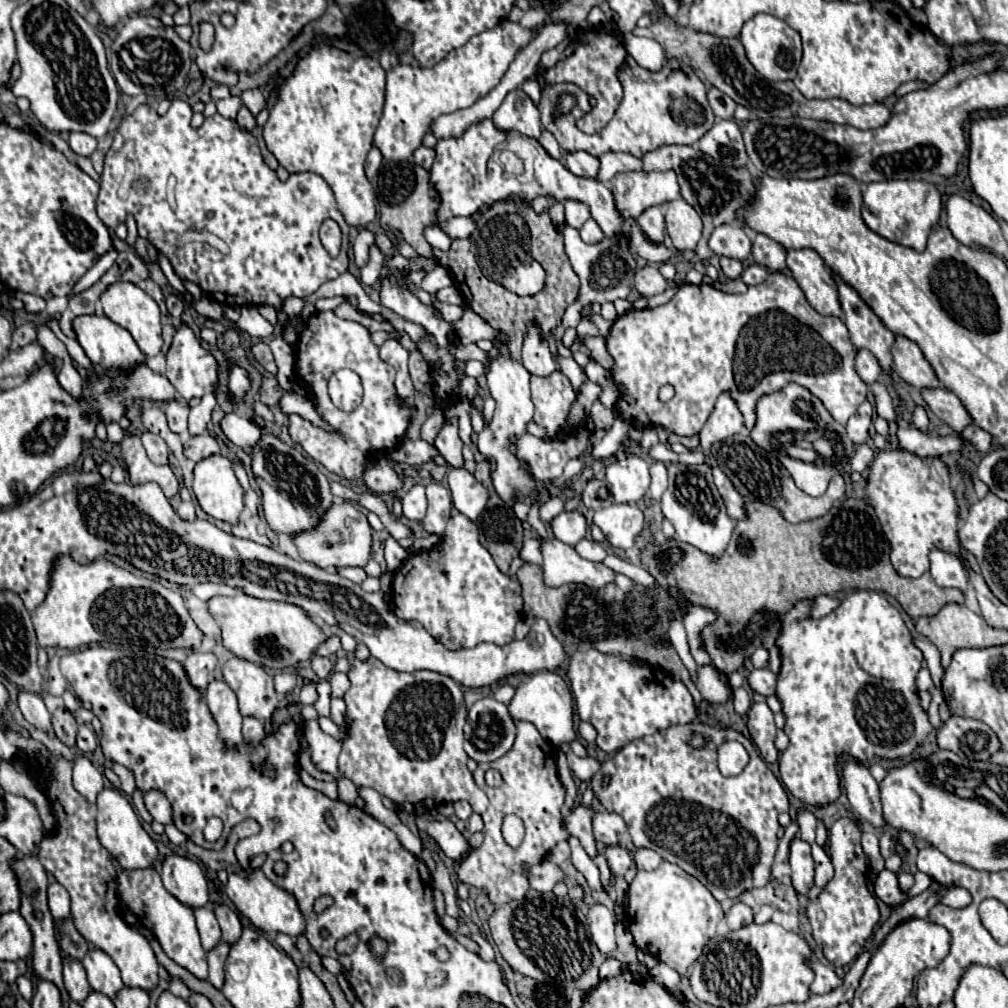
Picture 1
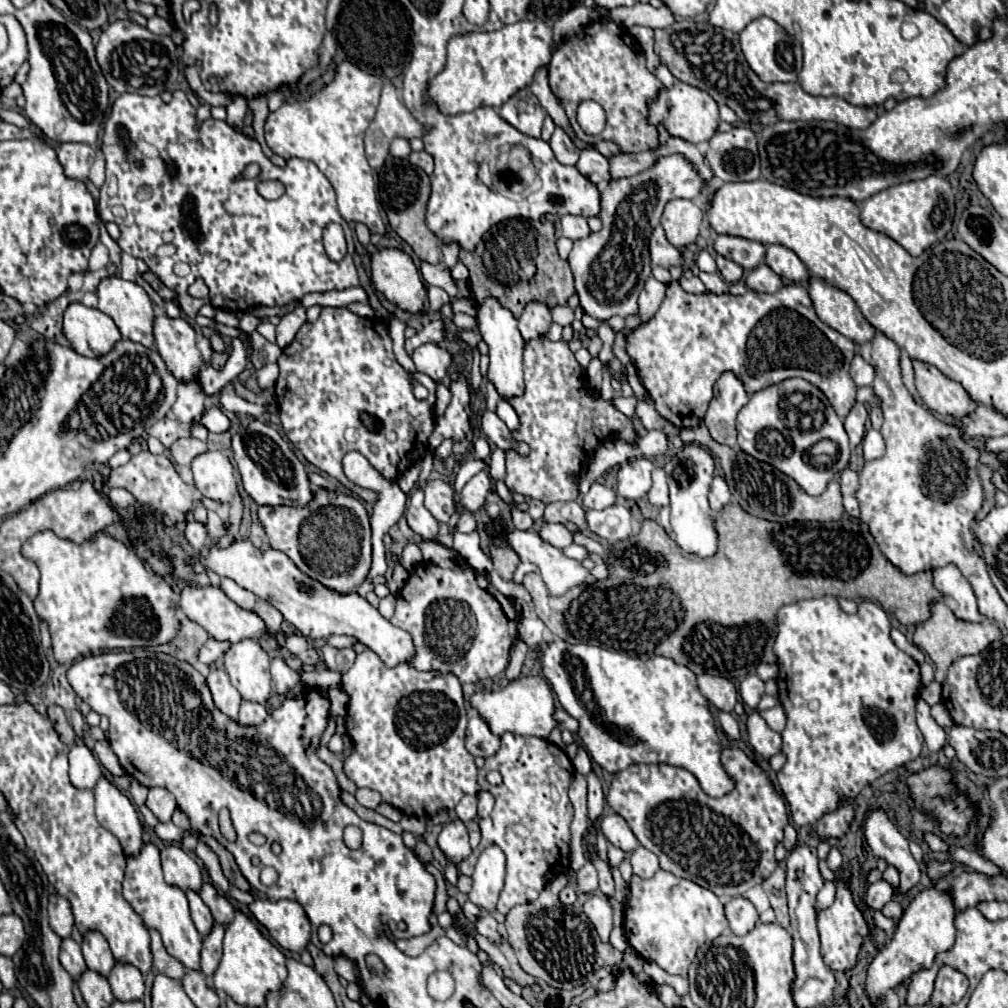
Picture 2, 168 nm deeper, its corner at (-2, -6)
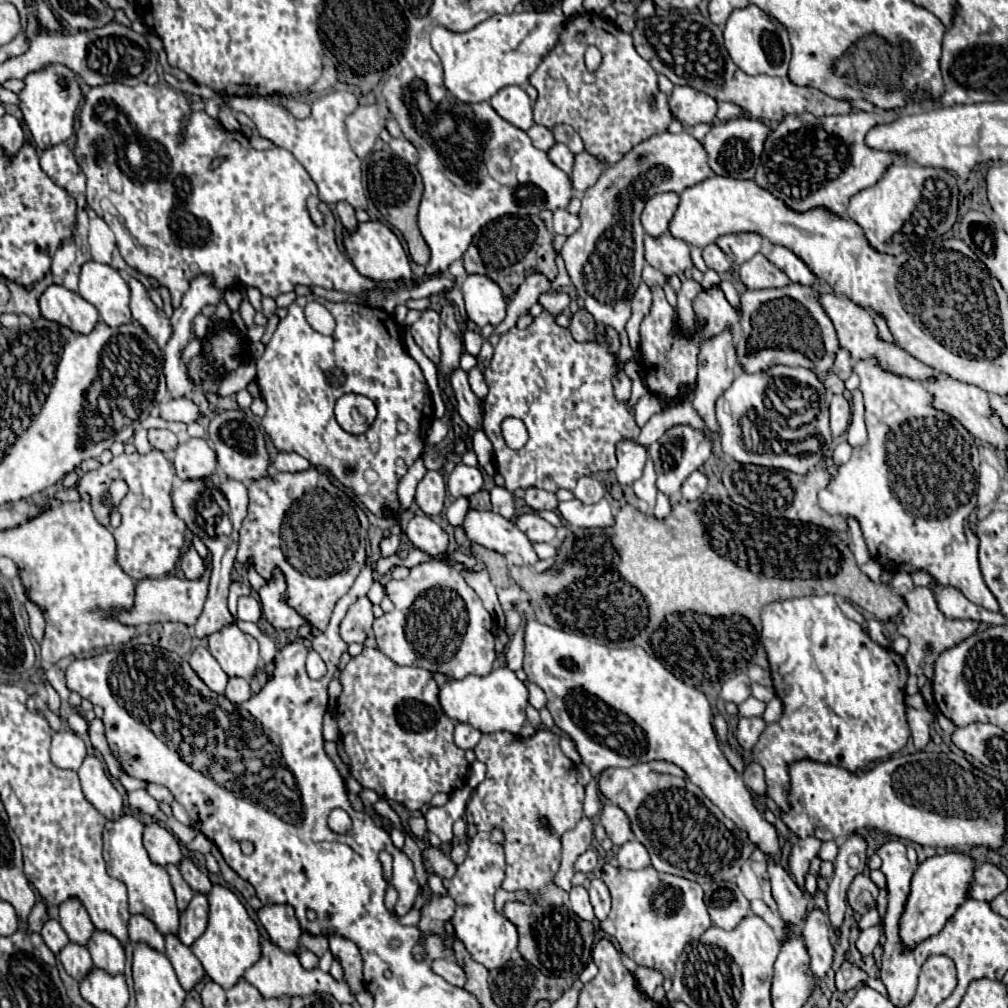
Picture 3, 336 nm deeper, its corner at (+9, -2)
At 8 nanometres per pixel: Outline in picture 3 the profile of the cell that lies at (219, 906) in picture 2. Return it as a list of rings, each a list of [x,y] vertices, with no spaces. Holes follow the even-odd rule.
[[[183,857],[183,859],[181,859],[179,869],[181,869],[183,879],[189,883],[189,887],[191,887],[193,891],[199,891],[199,893],[205,893],[205,895],[209,893],[209,889],[211,889],[209,877],[203,875],[203,873],[195,867],[195,863],[193,863],[189,857]]]

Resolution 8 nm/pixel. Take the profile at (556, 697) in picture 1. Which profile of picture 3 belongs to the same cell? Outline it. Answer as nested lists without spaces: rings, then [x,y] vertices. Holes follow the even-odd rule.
[[[507,667],[493,669],[489,675],[483,677],[467,675],[465,679],[449,679],[443,685],[439,685],[439,703],[443,707],[443,713],[453,721],[473,725],[481,733],[507,731],[517,735],[527,719],[527,695],[529,693],[523,681],[519,681],[517,675]]]

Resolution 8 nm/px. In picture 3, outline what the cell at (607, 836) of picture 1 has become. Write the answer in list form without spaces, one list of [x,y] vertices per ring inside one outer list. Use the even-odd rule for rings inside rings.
[[[605,803],[601,811],[601,825],[607,831],[607,837],[613,841],[613,845],[623,845],[631,841],[635,835],[631,831],[631,821],[625,815],[625,811],[613,803]]]

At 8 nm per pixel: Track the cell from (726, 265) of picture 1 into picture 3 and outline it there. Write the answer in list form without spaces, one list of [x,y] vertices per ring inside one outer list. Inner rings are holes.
[[[711,243],[711,245],[707,245],[707,247],[703,249],[703,259],[705,259],[707,267],[709,267],[709,269],[715,269],[717,273],[725,273],[725,271],[731,267],[729,257],[727,257],[715,243]]]

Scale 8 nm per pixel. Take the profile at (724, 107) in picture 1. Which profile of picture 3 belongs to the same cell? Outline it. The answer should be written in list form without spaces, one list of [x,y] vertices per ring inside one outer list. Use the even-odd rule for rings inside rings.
[[[719,103],[719,113],[717,113],[717,119],[719,121],[729,121],[729,119],[735,119],[743,113],[741,107],[737,107],[735,103]]]

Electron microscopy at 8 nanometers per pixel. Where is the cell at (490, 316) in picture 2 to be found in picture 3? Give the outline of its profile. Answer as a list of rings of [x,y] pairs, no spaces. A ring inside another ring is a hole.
[[[467,275],[459,289],[465,297],[465,309],[469,317],[479,327],[487,323],[499,325],[505,319],[505,295],[493,279],[487,279],[487,275]]]

